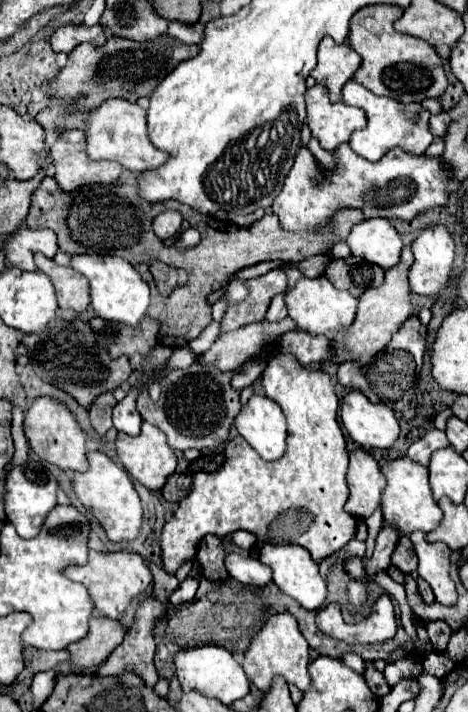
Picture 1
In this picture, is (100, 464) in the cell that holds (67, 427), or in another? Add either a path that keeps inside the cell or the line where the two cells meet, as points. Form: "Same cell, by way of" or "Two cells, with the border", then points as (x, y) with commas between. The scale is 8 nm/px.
Two cells, with the border (71, 474), (73, 472), (86, 472), (89, 469), (89, 463), (87, 458), (87, 452), (89, 449)

